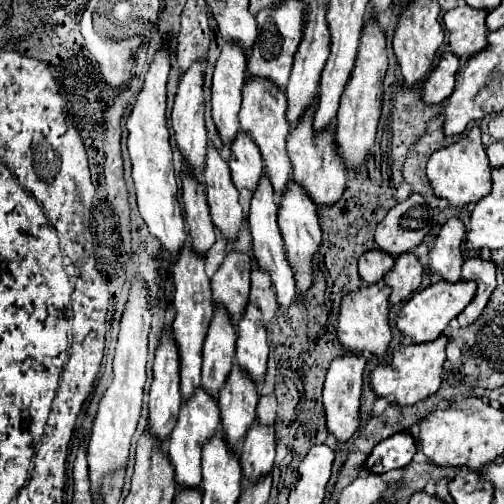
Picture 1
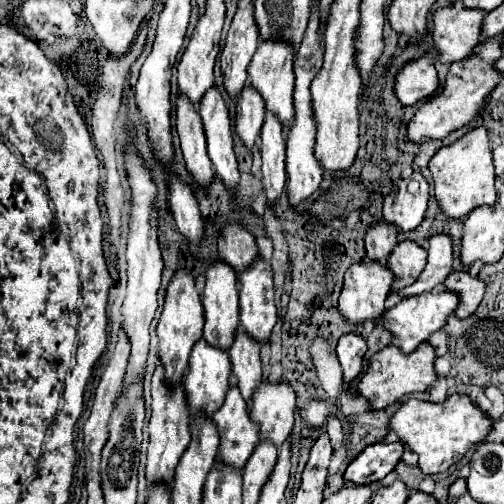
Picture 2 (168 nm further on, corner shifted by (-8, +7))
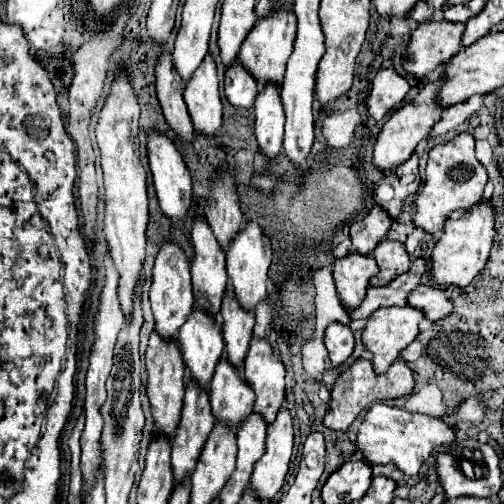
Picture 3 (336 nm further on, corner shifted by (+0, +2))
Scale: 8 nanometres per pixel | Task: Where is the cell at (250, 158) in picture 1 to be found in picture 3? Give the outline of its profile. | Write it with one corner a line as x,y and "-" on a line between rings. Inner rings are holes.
240,63
226,69
226,99
230,105
238,109
252,109
258,93
260,89
256,81
252,81
252,75

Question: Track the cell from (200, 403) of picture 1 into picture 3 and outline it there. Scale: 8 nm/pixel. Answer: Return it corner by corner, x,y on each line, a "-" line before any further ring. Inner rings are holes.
194,309
186,325
182,325
178,341
192,381
208,391
216,365
224,355
224,343
216,321
208,321
204,313
196,313

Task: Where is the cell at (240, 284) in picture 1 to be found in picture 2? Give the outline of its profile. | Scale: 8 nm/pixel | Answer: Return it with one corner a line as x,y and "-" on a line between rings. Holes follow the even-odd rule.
226,224
218,236
218,256
236,272
242,272
258,256
256,240
244,226

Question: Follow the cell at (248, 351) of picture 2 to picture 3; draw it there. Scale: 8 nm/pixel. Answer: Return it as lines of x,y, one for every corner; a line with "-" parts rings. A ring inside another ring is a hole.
226,291
226,297
222,301
222,337
226,345
226,357
228,361
240,369
244,365
250,339
252,339
252,327
254,327
254,315
244,313
240,305
236,305
236,297
232,297
232,291

